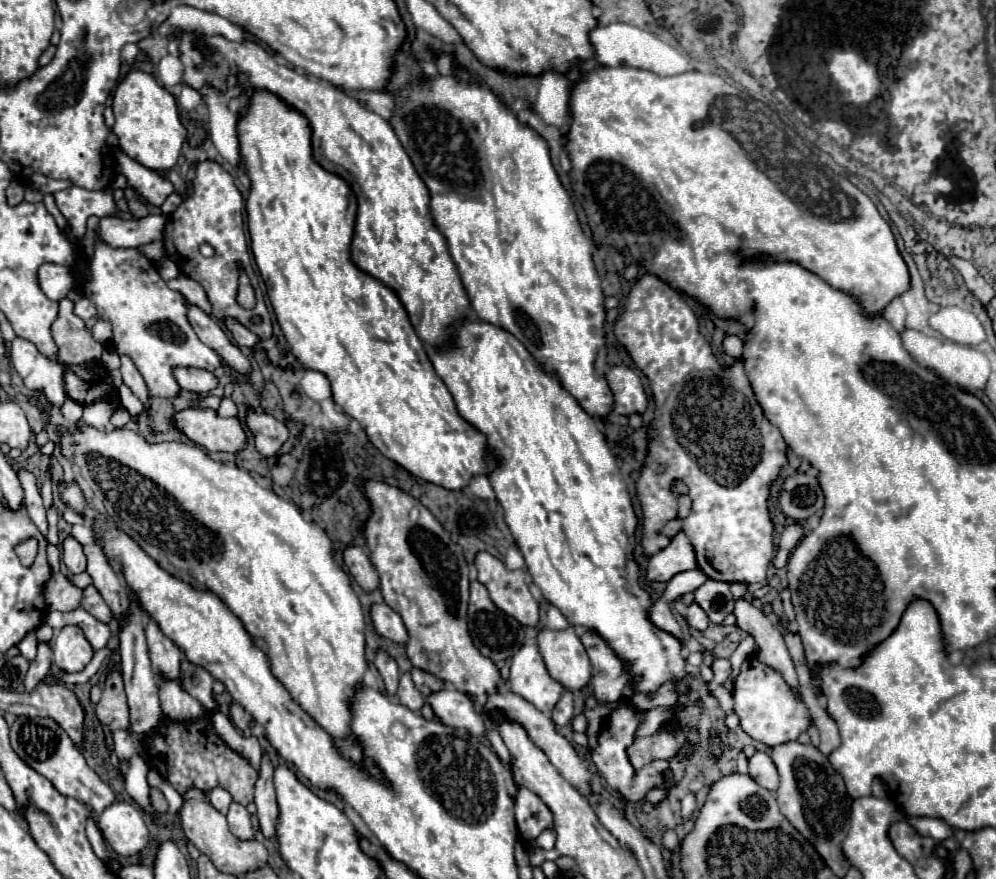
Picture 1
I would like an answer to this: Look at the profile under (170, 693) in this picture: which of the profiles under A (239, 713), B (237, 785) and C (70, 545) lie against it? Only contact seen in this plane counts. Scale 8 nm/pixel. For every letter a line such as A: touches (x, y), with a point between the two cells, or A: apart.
A: apart
B: touches (184, 720)
C: apart

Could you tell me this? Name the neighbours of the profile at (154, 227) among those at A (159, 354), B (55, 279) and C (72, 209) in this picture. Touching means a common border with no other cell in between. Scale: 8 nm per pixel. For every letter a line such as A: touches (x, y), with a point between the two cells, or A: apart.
A: touches (113, 246)
B: apart
C: touches (109, 216)

